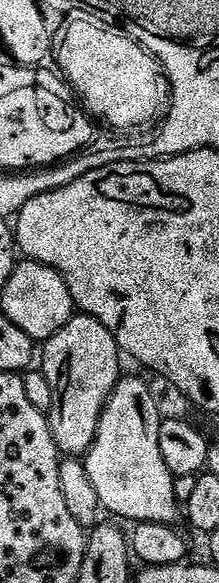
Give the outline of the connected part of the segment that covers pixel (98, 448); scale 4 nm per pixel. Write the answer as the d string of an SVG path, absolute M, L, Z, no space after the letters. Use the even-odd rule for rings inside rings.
M124 376L115 384L99 420L99 433L85 454L89 480L97 490L104 510L116 513L124 522L175 525L181 517L181 503L175 497L175 478L161 459L159 405L151 389L139 377Z

